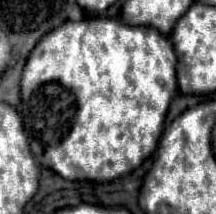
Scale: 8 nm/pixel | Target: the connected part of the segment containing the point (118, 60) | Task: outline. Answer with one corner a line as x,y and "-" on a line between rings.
93,18
93,20
81,20
81,22
65,22
57,30
51,30
49,34
45,34
45,38
41,38
41,42
29,54
29,60
21,76
21,98
23,98
21,114
25,118
27,134
35,136
43,148
39,162
55,170
61,178
70,181
113,182
115,178
139,168
141,162
153,156
157,150
169,102
177,92
175,64
177,64
177,56
175,56
173,44
169,42
167,36
163,36
157,28
151,28
151,26
129,26
113,18

